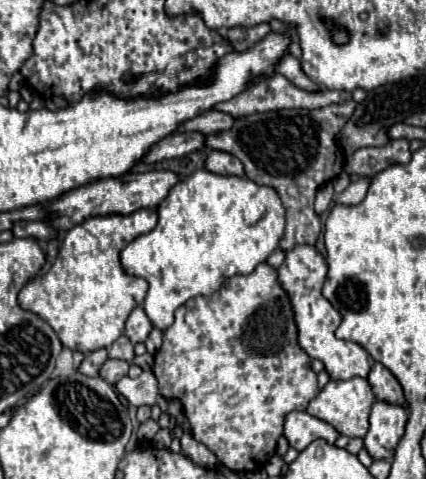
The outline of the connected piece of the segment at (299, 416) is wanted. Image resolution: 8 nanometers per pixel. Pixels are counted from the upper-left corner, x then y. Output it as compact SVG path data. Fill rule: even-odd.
M290 412L284 418L284 436L288 444L300 452L318 438L326 440L328 444L334 444L338 432L330 424L310 416L308 412Z

